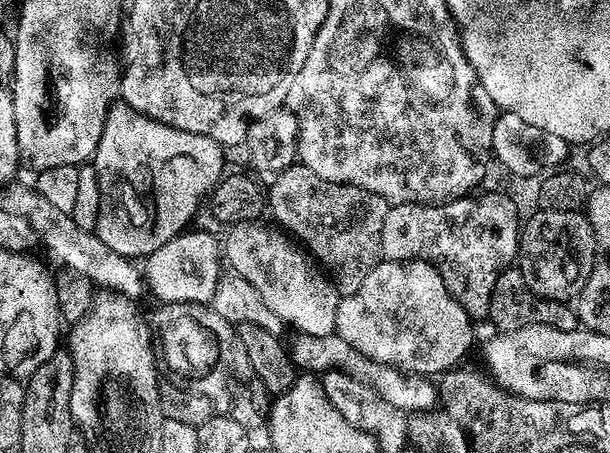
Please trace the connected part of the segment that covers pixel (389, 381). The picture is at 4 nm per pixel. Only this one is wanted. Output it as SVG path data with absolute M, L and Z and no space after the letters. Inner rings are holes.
M301 332L293 335L292 344L290 343L290 359L297 369L303 370L308 374L323 374L325 372L337 371L344 372L354 382L362 382L362 386L370 386L390 406L400 409L405 414L415 414L417 412L431 413L432 407L438 404L438 388L435 383L432 384L427 375L409 374L407 371L391 368L389 364L374 362L374 358L366 358L350 342L346 342L340 336L335 334L330 336L315 336Z

